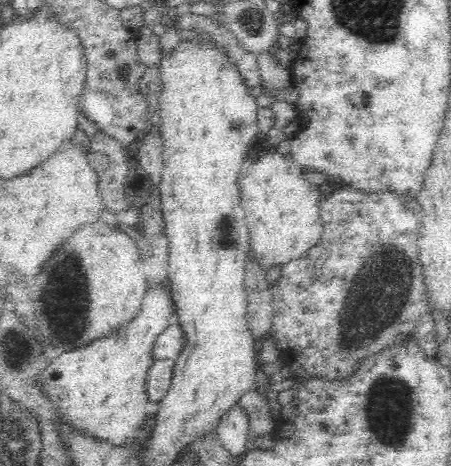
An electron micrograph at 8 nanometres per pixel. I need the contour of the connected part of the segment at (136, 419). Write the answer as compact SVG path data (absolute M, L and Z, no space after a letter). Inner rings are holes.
M169 280L149 283L145 298L141 302L141 308L138 308L137 314L130 318L129 322L119 324L117 330L109 336L97 338L89 342L87 346L63 352L39 374L37 387L51 404L56 406L58 413L65 415L76 428L84 430L90 436L96 436L103 441L123 447L133 439L135 431L141 426L145 416L149 414L147 404L150 401L146 390L146 377L151 366L156 362L153 346L157 336L171 324L170 320L174 317L175 301L171 297Z

